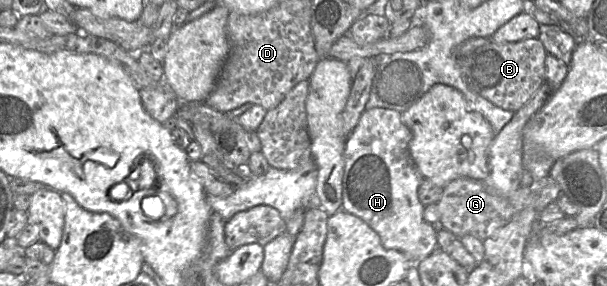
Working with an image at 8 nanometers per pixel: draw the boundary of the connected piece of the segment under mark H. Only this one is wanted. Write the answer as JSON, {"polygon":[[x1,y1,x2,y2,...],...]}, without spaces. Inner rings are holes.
{"polygon":[[379,107,363,111,345,143,341,209,369,225,379,235,384,248,398,250,416,264,435,251,438,244,437,226,424,220,424,206,417,196,423,176,410,156,410,139,411,133,402,122,400,112]]}

